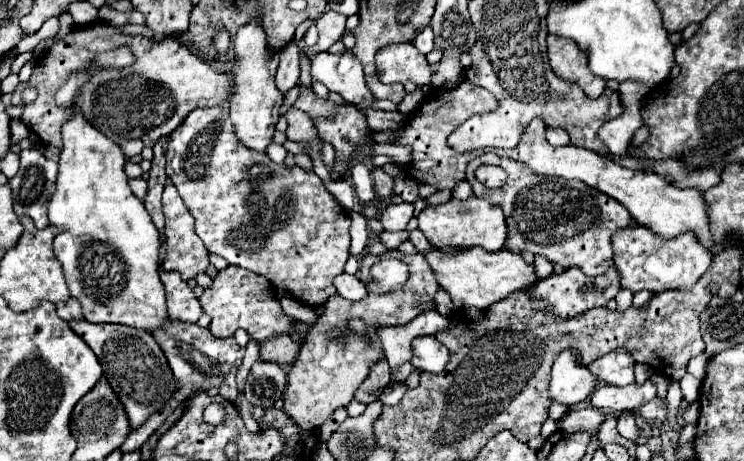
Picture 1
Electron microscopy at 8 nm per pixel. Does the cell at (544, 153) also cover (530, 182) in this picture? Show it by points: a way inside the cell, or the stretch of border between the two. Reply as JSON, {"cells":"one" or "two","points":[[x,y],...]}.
{"cells":"two","points":[[499,156],[522,162],[528,166],[528,169],[533,170],[537,174],[560,176],[569,180],[576,180]]}

